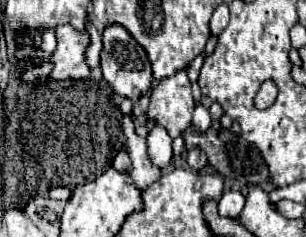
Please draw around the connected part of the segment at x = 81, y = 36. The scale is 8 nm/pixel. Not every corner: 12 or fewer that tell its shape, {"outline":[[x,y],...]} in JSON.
{"outline":[[57,28],[51,80],[91,78],[87,32]]}

